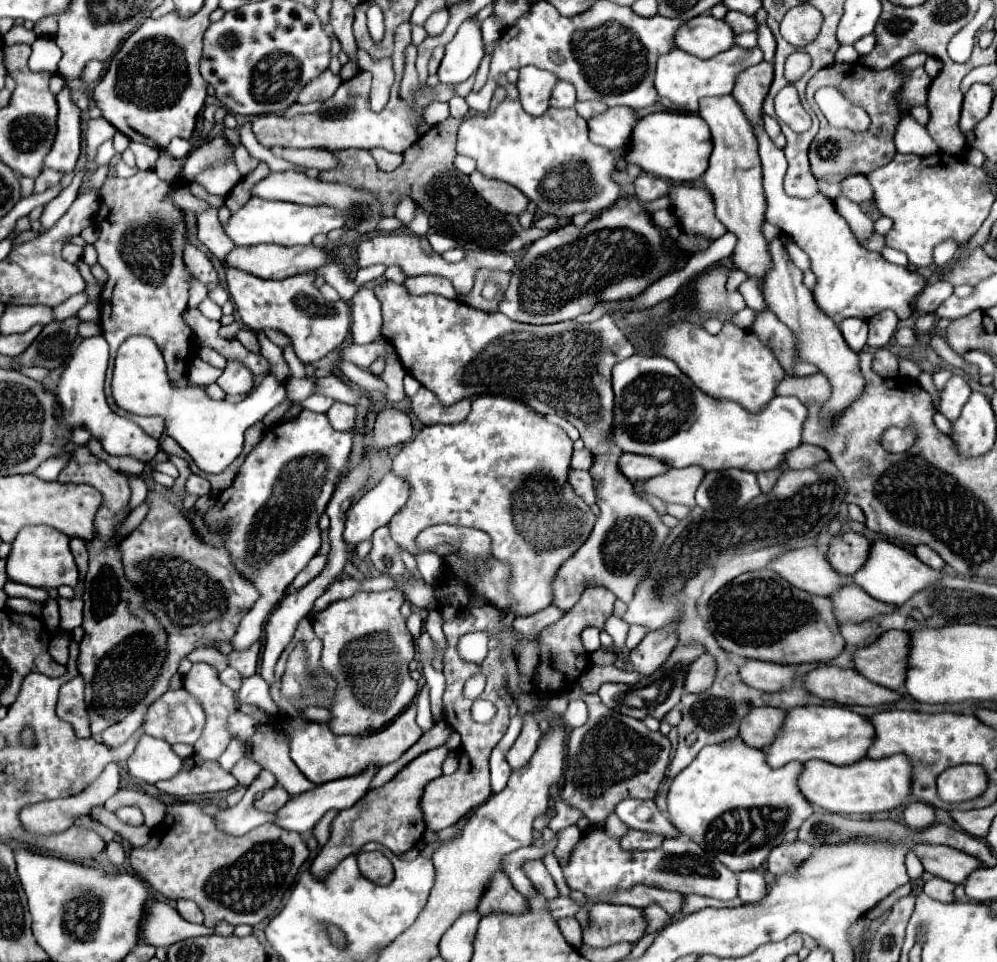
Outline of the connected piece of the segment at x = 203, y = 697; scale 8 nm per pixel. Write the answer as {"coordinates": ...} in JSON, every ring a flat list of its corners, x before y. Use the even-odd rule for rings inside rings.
{"coordinates":[[193,663,191,671,183,677,183,687,195,695,199,699,199,703,203,705,205,713,207,713,207,725,203,729,203,735,199,737,199,741,195,743,195,755,199,759,209,759,209,761,215,761,219,759,219,755,227,749,229,741,231,741,231,733,227,731,227,719,231,713,237,711,237,699,235,699,235,693,225,687,219,677,217,677,217,671,205,663]]}

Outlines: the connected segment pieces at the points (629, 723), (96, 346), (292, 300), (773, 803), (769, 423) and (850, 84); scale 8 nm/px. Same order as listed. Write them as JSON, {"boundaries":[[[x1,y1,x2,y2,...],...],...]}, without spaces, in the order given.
{"boundaries":[[[579,685,567,691,565,697,583,699,589,707,589,719,569,735,563,799,595,823,603,821,623,799,653,799,669,765,669,739,649,731,643,721,605,707,595,693,585,693]],[[103,335,81,341,81,345,77,347,77,351,73,353,71,361,63,371,55,393,63,407,63,421,67,421,67,427,71,429,77,425,85,425,91,431,91,435,103,443,103,449,111,455,133,455,139,461,149,463,159,451,159,441,143,433,143,429,133,421,127,421,125,417,113,413,105,401,103,383,105,383,107,359,109,359,109,345]],[[225,267,225,271,231,299,239,311,239,317,247,327,251,327,251,331,261,331,265,327,283,331,293,341,295,353,303,363,315,363,327,353,341,353,351,329,351,309,341,299,335,303,325,301,321,291,313,287,313,275,267,281,229,267]],[[731,739,721,745,709,745,701,749,699,757,673,779,667,793,669,821,681,835,701,845,707,853,719,855,719,861,727,865,731,871,737,873,737,871,757,869,771,853,771,849,783,841,785,833,791,829,799,829,801,823,813,813,813,807,797,787,799,773,801,773,801,763,797,761,781,769,771,769,765,761,763,751,745,745,741,739]],[[633,355,613,367,613,433,611,439,623,453,637,453,657,457,669,467,697,465,705,473,741,469,741,471,769,471,775,469,783,455,801,443,801,425,807,417,805,405,795,397,773,397,759,413,745,411,743,405,729,399,715,399,697,385,671,361,659,355]],[[833,63,811,77,811,81,807,83,807,99,813,99,813,93,819,87,827,87,827,85,839,87,843,94,848,95,849,100,863,107,869,114,871,123,865,133,853,133,849,129,833,129,827,125,825,117,817,111,821,127,809,147,811,173,817,179,841,181,843,177,857,175,857,173,865,175,881,165,887,165,895,155,893,133,899,123,901,111,897,109,897,103,893,101,893,93,899,89,901,79,895,75,893,69,873,71,873,69,863,67,861,63]]]}

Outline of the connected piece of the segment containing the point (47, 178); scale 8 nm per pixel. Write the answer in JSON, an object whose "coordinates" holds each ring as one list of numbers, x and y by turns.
{"coordinates":[[45,167,45,171,35,179,35,189,33,189,33,191,41,193,41,191,45,191,47,187,57,185,61,179,63,179,63,173,57,173,55,169,47,169,47,167]]}

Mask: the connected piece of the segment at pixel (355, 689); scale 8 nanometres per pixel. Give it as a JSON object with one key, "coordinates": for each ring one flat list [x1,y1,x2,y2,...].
{"coordinates":[[389,589,389,591,379,591,379,593,355,593,355,595,349,597,349,599,331,603,327,609,323,609,321,613,317,613,317,615,314,616,316,619,313,618,313,630,323,642,321,665,323,665,323,669,325,669,327,673,331,673,331,675,337,679,337,699,335,699,335,705,331,707,331,715,333,715,333,718,327,723,327,725,331,727,331,731,336,735,369,735,369,733,375,733,375,731,383,729,389,721,393,721,393,719,413,701,413,697,417,695,417,681,411,679,409,669,407,669,409,663,413,661,413,657,416,656,416,642,415,639,413,639,413,635,409,633,409,629,405,627,405,619,403,619,403,615,401,615,401,611,399,611,401,603,403,603,403,593,401,593,399,589]]}

